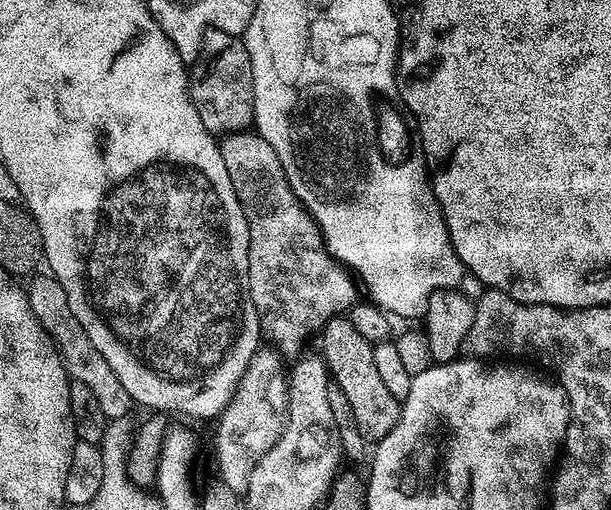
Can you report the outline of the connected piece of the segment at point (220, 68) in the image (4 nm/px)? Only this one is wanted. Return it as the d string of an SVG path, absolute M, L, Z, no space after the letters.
M212 28L203 33L203 43L199 56L203 60L211 58L211 63L208 64L207 71L204 74L202 65L199 64L192 65L189 70L191 103L193 108L197 108L197 116L201 116L201 124L205 124L208 132L216 136L234 134L236 130L248 129L255 117L255 105L253 104L253 68L249 60L246 41L242 37L224 30Z

